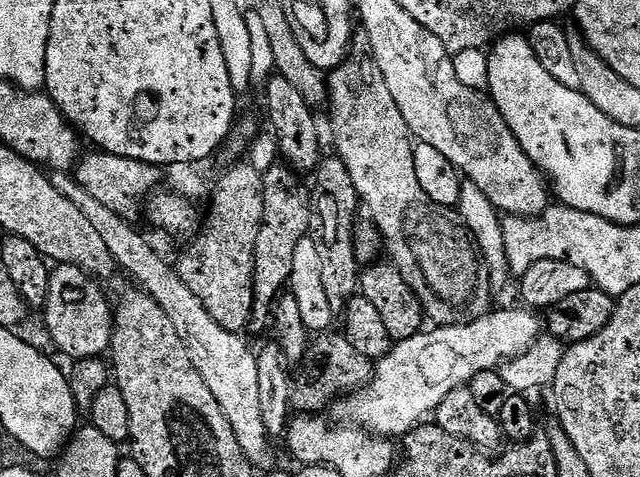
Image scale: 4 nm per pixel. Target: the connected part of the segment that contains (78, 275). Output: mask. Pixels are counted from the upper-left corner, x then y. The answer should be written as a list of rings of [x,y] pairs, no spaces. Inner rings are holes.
[[[57,264],[51,270],[50,295],[44,304],[42,316],[52,341],[68,356],[103,358],[112,344],[114,313],[99,280],[93,279],[76,265]]]

